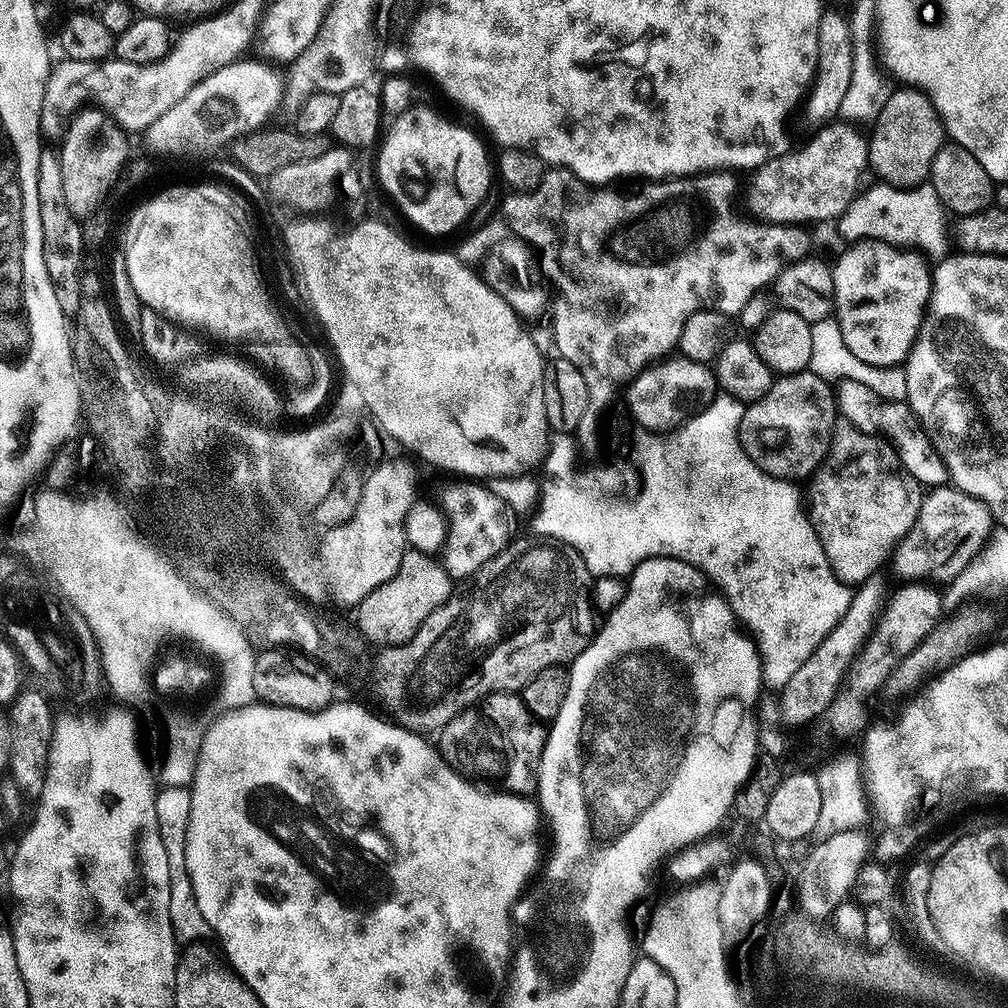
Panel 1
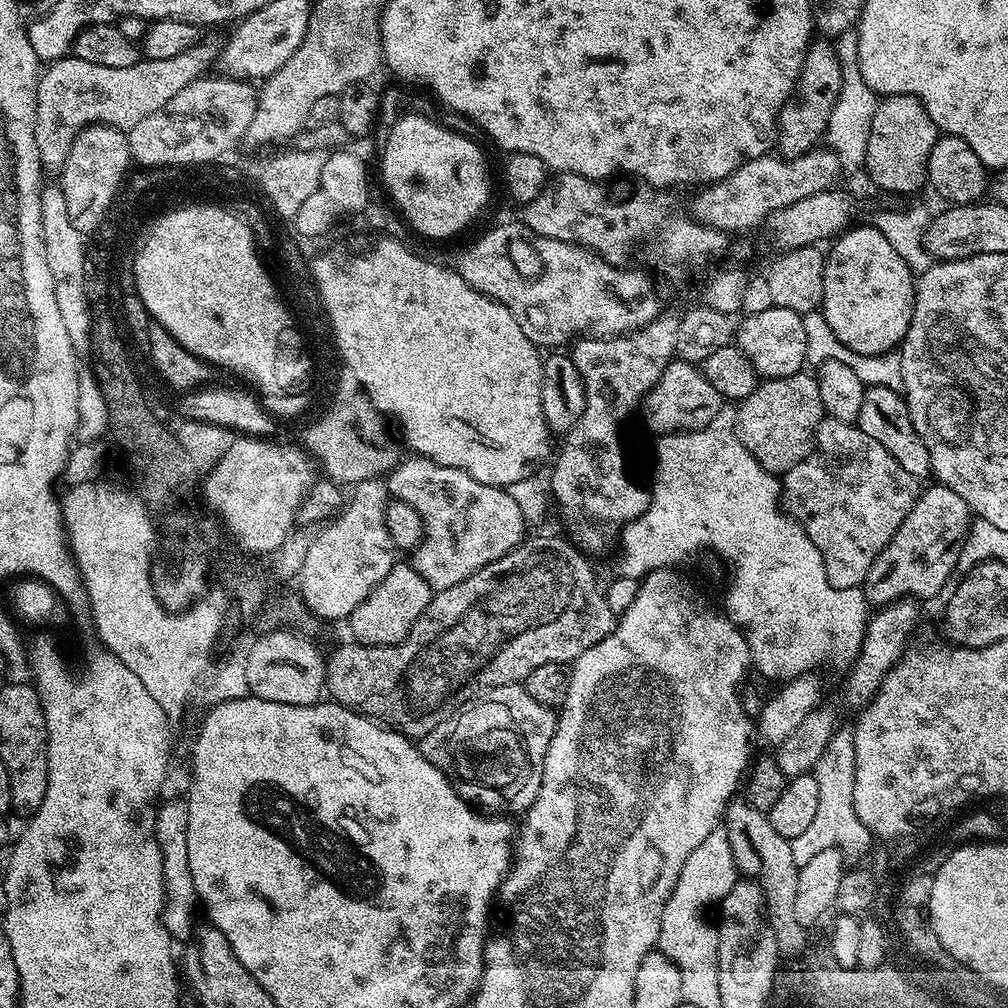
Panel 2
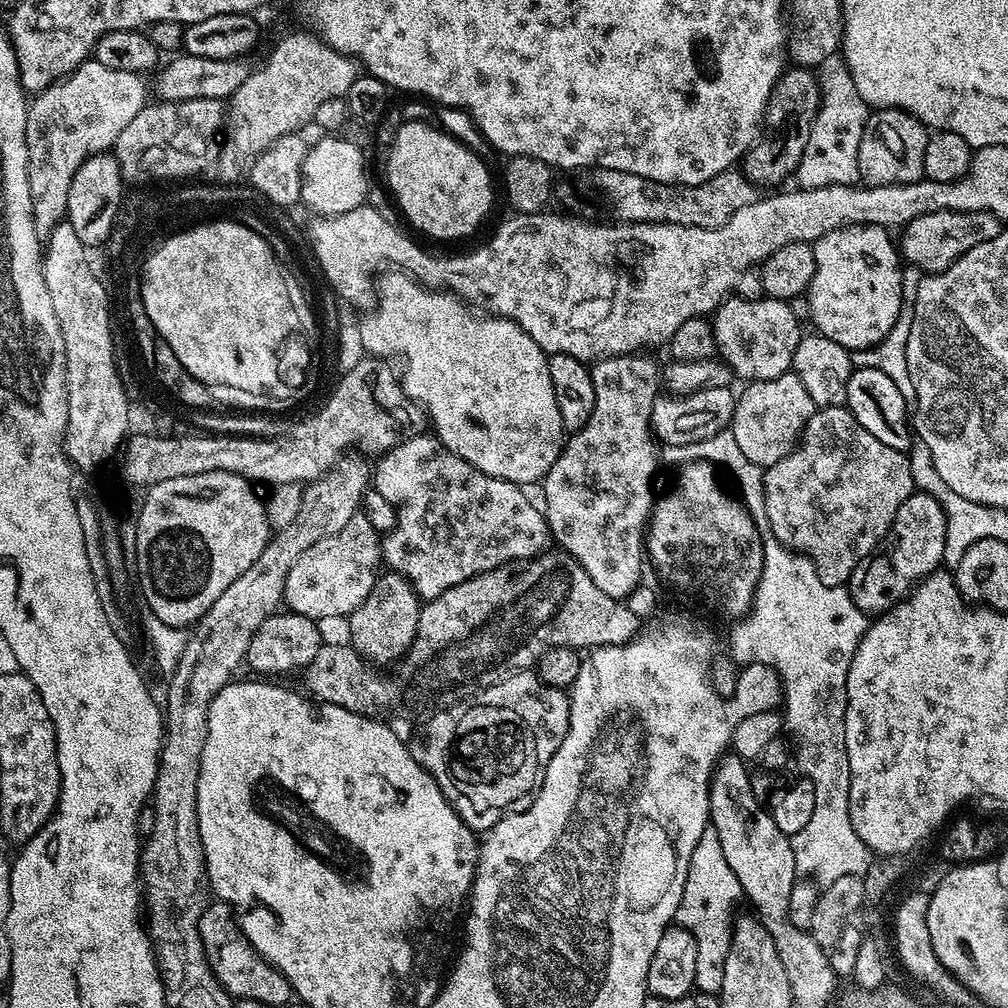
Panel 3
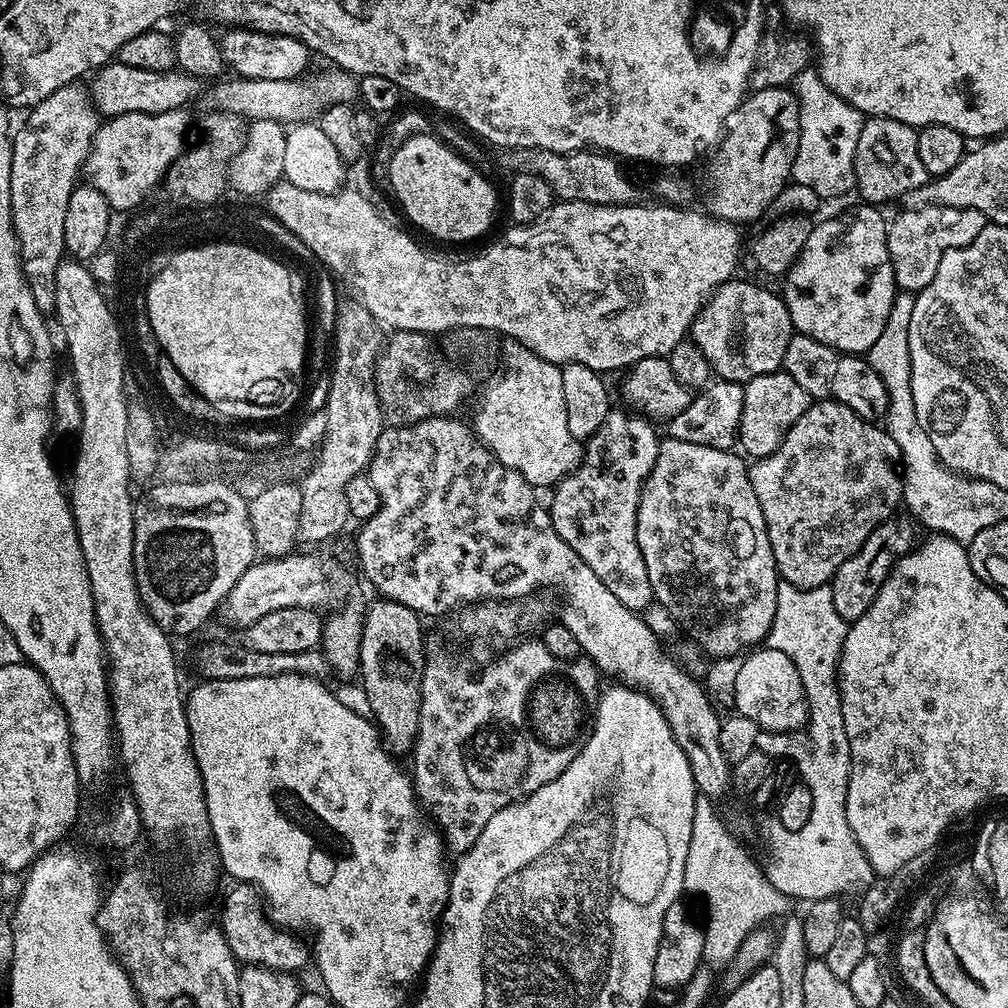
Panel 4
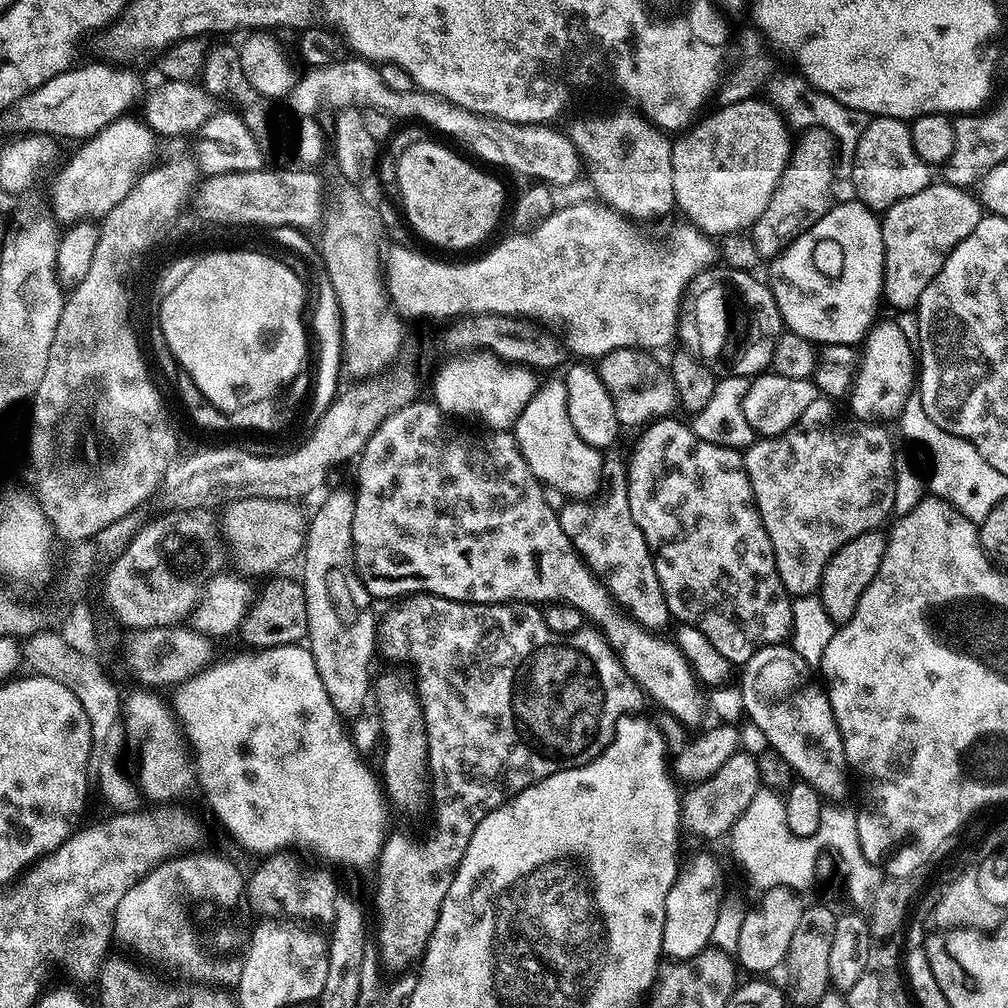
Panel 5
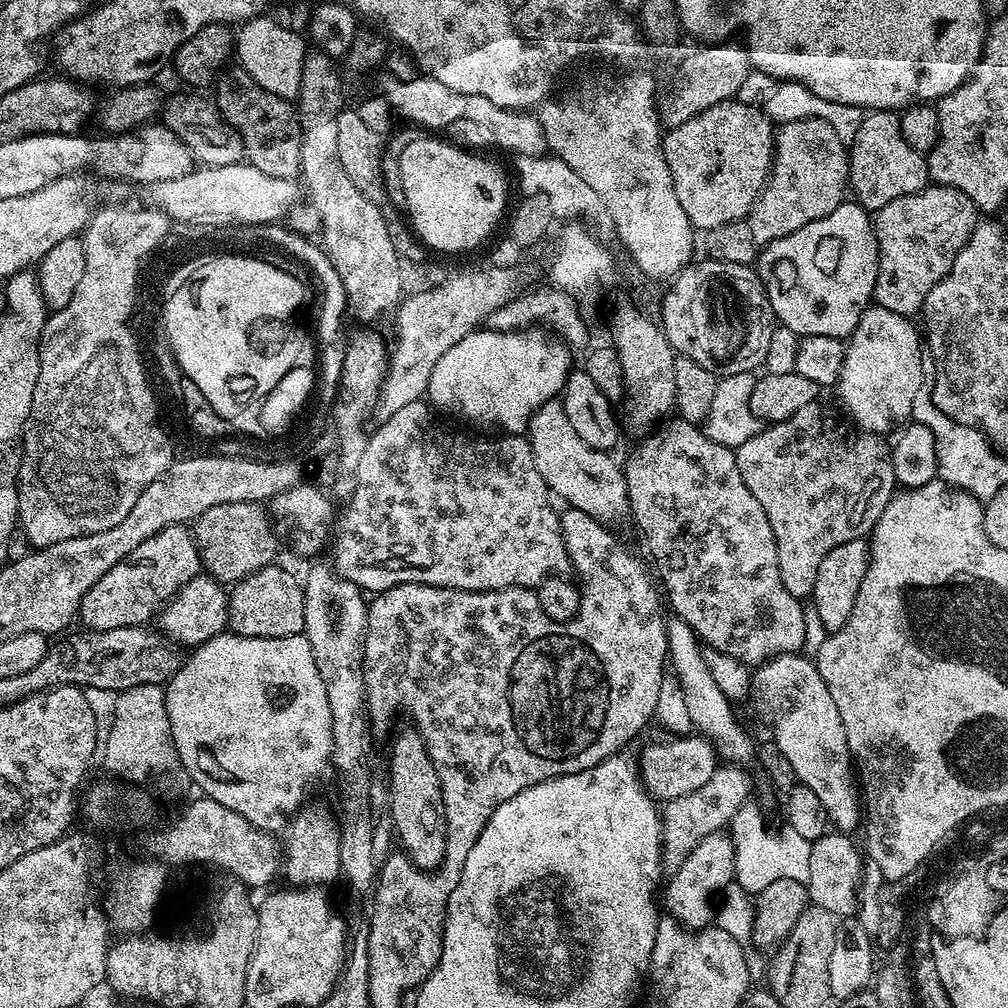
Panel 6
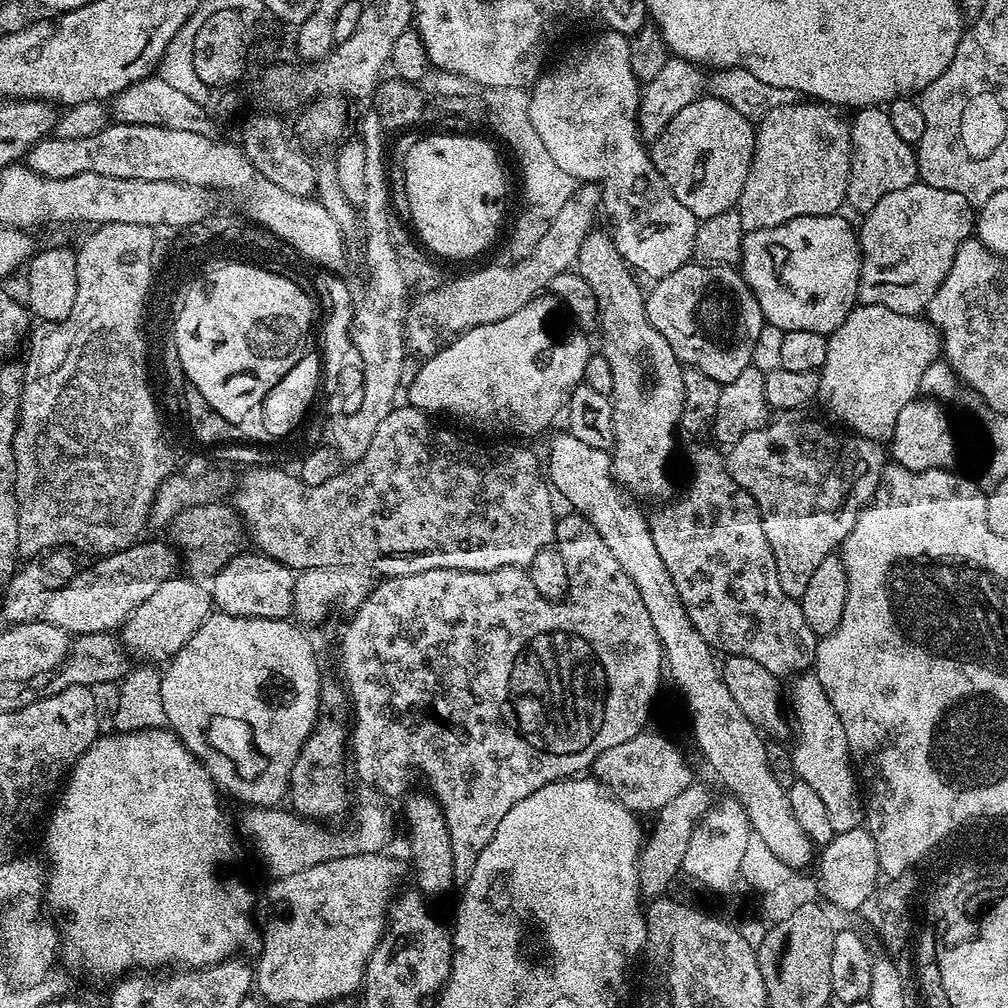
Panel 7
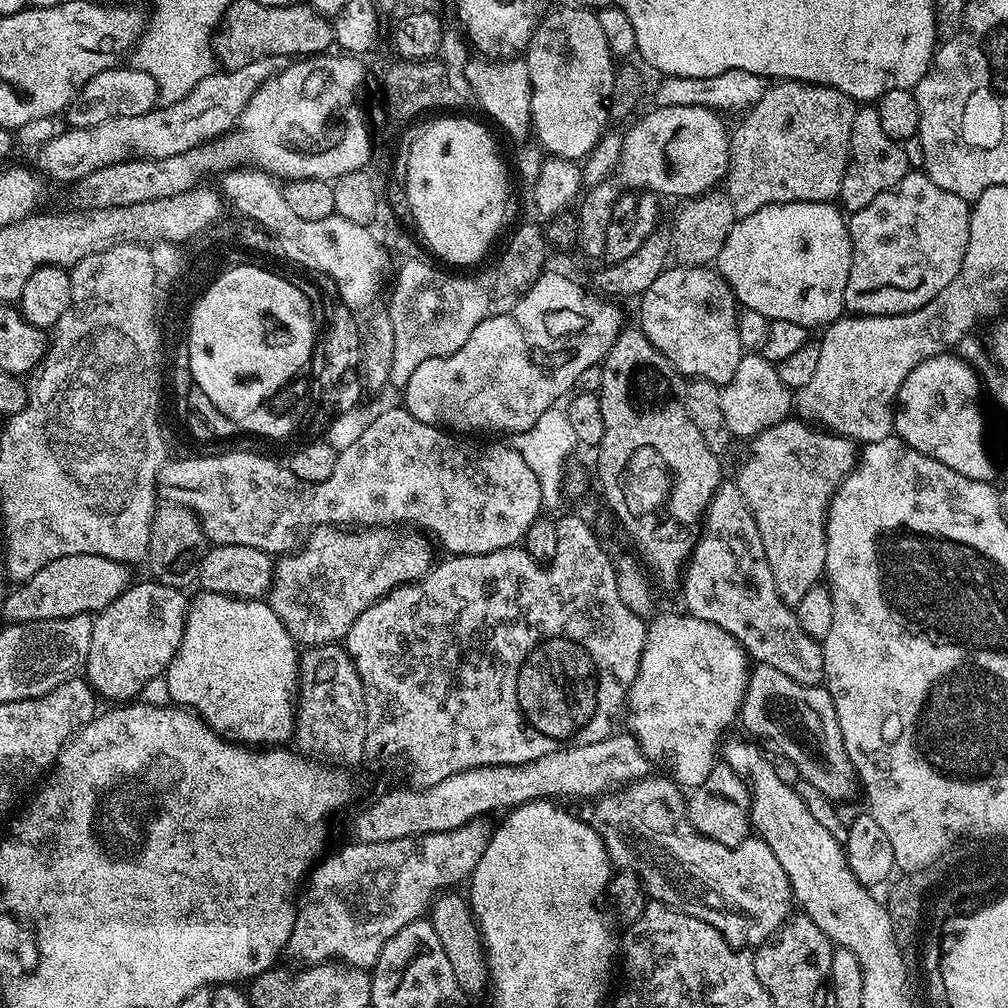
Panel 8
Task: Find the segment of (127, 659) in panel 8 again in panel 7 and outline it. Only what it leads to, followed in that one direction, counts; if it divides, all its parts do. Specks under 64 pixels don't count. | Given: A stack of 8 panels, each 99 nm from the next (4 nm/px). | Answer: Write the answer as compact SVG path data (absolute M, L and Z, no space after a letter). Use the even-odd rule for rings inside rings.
M176 574L171 580L162 582L162 586L158 586L158 590L154 590L154 594L150 594L150 598L142 602L142 606L130 613L118 635L133 657L141 656L140 660L144 662L163 661L182 650L182 646L186 646L190 638L194 638L198 626L202 626L202 622L206 622L213 611L211 591L201 581Z

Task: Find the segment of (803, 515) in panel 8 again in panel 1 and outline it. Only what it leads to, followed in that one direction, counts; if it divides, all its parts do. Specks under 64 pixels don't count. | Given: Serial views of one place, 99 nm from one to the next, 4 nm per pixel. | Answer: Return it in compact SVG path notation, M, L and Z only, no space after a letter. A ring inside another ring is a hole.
M843 418L837 419L828 454L811 477L811 484L812 489L806 492L811 522L834 574L849 586L859 586L881 571L880 567L890 560L900 540L914 526L925 497L921 484L905 470L899 454L887 439L866 434Z

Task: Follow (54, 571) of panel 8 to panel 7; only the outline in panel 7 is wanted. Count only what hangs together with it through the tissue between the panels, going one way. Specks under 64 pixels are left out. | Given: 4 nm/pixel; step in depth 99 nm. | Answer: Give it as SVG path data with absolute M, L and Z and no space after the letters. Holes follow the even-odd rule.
M160 540L144 543L131 544L123 552L97 559L100 561L93 568L77 571L73 580L49 596L44 604L43 619L73 637L119 629L130 613L162 586L162 582L172 579L178 568L178 552L171 543L163 544Z

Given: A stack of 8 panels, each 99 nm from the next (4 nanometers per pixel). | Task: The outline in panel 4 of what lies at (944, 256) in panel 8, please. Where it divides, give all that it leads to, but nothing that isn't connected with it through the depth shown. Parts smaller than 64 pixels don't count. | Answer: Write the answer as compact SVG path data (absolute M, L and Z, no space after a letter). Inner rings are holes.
M931 204L918 210L900 210L896 217L891 217L888 226L888 249L897 289L917 293L930 286L930 282L934 282L934 274L938 274L942 254L951 248L961 248L974 242L974 238L982 234L985 223L981 212L969 208Z

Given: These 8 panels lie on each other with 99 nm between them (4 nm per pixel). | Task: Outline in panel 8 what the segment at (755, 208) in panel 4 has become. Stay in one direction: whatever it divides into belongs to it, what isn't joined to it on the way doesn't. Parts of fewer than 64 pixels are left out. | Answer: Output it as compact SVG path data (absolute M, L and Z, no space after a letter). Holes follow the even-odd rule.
M664 106L653 107L653 112L648 112L628 133L623 133L622 143L620 145L620 161L616 163L614 171L615 178L621 180L628 188L644 188L651 190L653 193L664 196L684 196L683 198L691 198L693 196L703 196L705 192L711 192L717 187L716 184L725 179L728 174L728 159L730 158L730 128L724 125L725 117L717 112L714 108L703 108L702 106Z

